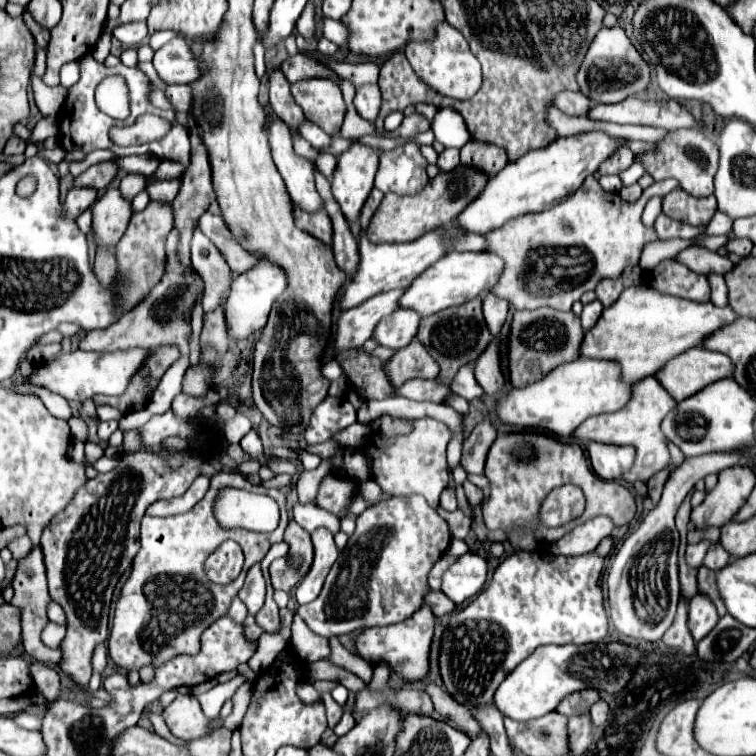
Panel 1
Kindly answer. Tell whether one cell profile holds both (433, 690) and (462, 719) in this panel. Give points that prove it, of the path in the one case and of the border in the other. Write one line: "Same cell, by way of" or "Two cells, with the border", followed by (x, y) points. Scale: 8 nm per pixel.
Same cell, by way of (446, 706)

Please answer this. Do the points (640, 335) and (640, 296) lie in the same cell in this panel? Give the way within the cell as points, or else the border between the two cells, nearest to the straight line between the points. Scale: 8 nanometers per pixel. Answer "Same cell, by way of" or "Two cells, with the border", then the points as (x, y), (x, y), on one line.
Same cell, by way of (652, 309)

